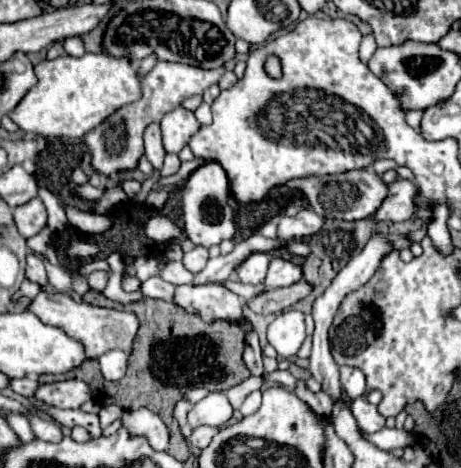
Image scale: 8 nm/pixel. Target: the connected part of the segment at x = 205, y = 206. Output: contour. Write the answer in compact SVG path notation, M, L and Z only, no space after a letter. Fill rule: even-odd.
M208 161L200 169L196 169L182 189L182 211L184 211L184 231L194 245L202 245L210 249L212 245L220 245L224 239L234 239L236 223L234 209L230 207L230 185L226 171L220 163Z

